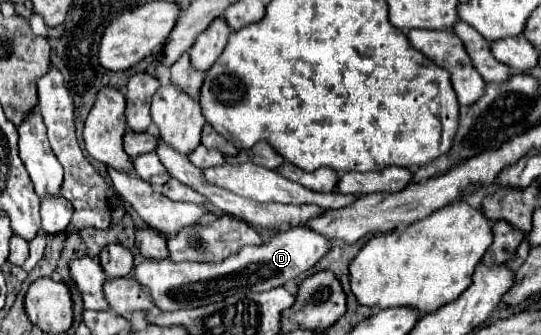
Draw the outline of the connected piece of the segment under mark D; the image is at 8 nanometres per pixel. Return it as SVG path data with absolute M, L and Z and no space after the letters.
M290 228L278 232L268 242L260 246L246 246L238 250L238 254L230 254L222 262L172 262L172 260L144 260L134 268L136 280L150 288L154 302L160 310L182 310L182 308L196 308L208 306L230 294L252 290L252 292L266 292L278 286L284 286L298 278L302 272L310 270L326 252L330 250L330 242L314 234L312 230Z

